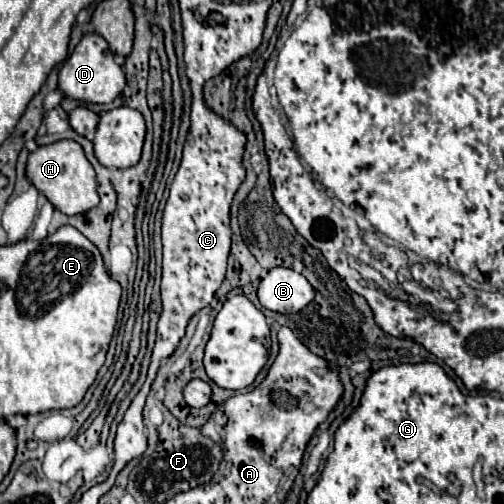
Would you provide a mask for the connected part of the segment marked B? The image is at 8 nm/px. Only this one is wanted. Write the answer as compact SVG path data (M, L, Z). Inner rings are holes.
M272 268L258 286L258 298L266 310L294 314L314 300L314 288L292 268Z

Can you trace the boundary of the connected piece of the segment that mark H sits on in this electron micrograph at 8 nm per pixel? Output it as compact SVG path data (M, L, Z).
M58 140L34 150L28 158L26 174L30 182L54 204L54 208L68 216L88 212L100 202L96 172L84 154L84 148L74 140Z

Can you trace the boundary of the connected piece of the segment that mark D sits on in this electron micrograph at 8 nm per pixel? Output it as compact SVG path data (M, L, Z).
M86 34L80 40L80 44L74 48L70 58L62 64L58 74L58 88L64 92L64 96L82 102L110 104L122 94L124 86L126 86L126 72L122 72L122 66L114 62L110 46L98 34Z

